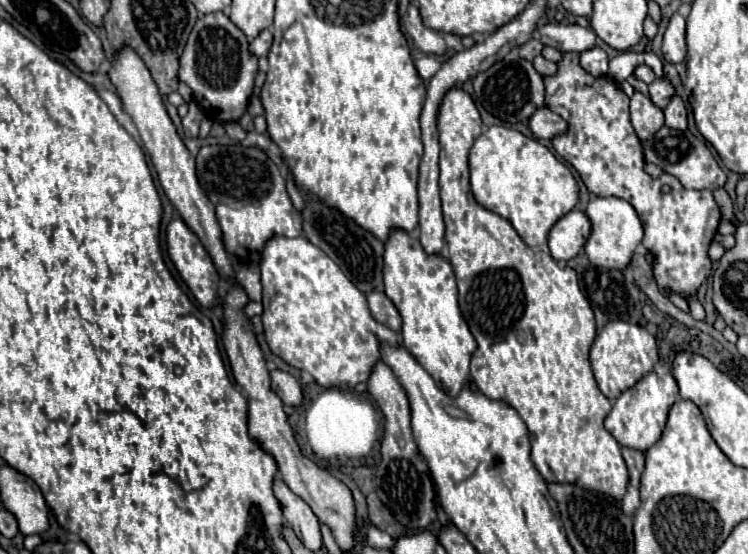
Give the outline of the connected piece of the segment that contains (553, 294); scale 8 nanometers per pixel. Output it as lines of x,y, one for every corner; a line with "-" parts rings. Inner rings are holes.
450,89
438,113
440,133
440,199
446,225
450,263
460,291
460,311
478,343
470,361
474,385
492,399
508,401
528,427
530,457
546,481
578,483
586,489
622,499
628,485
626,463
616,439
604,429
610,401
600,393
590,369
588,351
596,337
590,303
579,285
576,271
556,263
548,253
528,247
504,217
476,203
468,179
468,151
482,133
482,119
472,97
462,89

